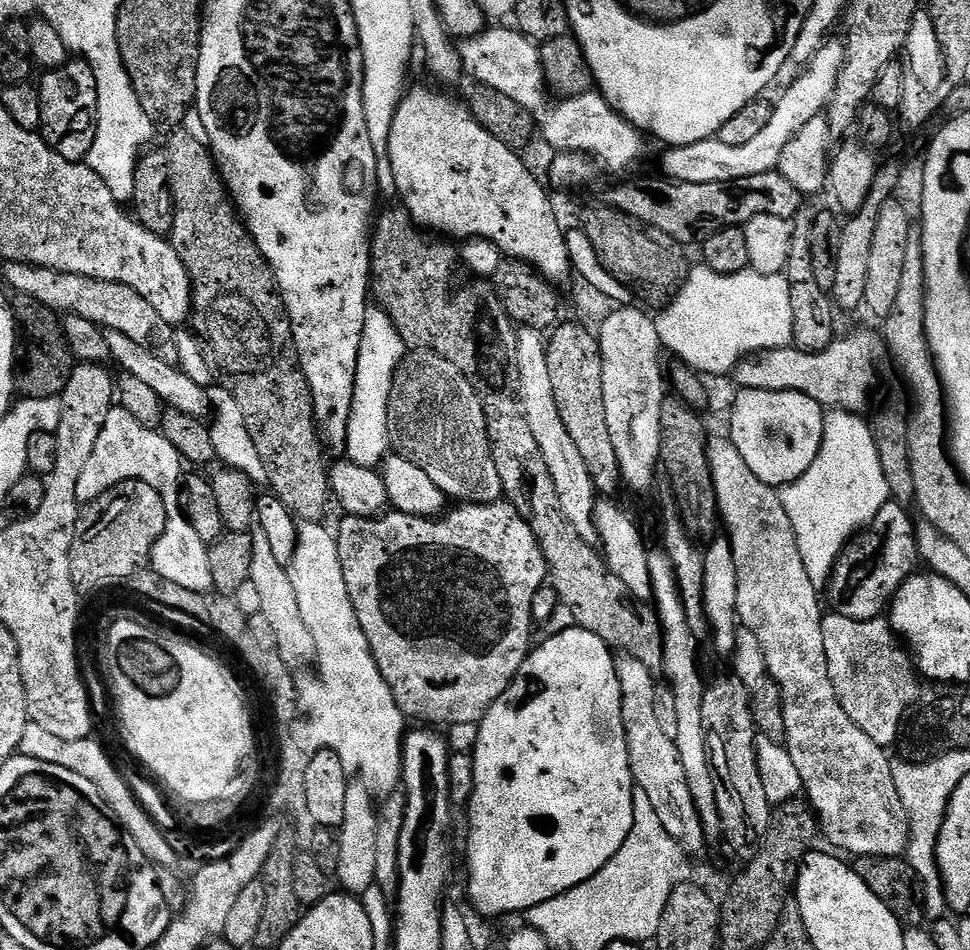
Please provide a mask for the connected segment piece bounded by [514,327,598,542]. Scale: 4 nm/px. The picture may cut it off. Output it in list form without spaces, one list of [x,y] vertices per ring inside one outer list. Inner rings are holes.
[[[521,327],[515,333],[514,376],[515,379],[516,376],[520,379],[520,388],[518,384],[520,408],[530,426],[530,434],[534,434],[540,458],[552,480],[552,488],[556,492],[556,507],[581,541],[595,541],[596,524],[592,521],[592,511],[596,508],[598,493],[586,470],[586,462],[582,462],[582,454],[578,454],[578,446],[570,442],[570,434],[566,434],[566,426],[562,426],[558,406],[554,406],[554,392],[550,390],[550,372],[546,370],[545,351],[545,337],[537,329]]]

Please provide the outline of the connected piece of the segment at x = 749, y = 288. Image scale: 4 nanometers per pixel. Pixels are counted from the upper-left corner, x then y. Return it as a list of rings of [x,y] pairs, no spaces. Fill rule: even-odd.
[[[698,266],[679,285],[676,297],[661,316],[655,317],[661,345],[677,357],[679,363],[688,365],[693,372],[708,376],[731,373],[741,360],[771,348],[786,348],[792,344],[792,311],[790,310],[789,279],[785,275],[767,276],[761,272],[745,270],[738,273],[715,273]]]

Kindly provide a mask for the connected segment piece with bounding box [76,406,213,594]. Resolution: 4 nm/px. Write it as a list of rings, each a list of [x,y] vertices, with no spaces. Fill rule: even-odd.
[[[113,406],[107,412],[102,431],[98,434],[98,446],[94,446],[94,454],[90,454],[82,475],[78,477],[76,498],[81,502],[97,500],[103,492],[124,480],[141,480],[154,486],[164,500],[167,522],[166,530],[152,550],[149,560],[151,571],[161,576],[162,580],[182,586],[185,590],[208,594],[213,591],[208,546],[183,516],[179,495],[182,480],[180,464],[182,458],[178,450],[166,442],[163,434],[140,425],[126,410]]]

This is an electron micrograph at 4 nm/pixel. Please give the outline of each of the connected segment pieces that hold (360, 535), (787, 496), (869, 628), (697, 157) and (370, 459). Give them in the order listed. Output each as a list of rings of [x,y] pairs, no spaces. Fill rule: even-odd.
[[[497,502],[494,504],[465,504],[461,503],[459,506],[452,506],[447,509],[443,514],[433,518],[430,516],[411,516],[410,514],[402,514],[395,510],[385,511],[383,514],[379,514],[372,517],[356,517],[351,515],[345,515],[344,521],[340,524],[340,533],[335,533],[334,539],[336,541],[336,550],[338,558],[340,559],[340,566],[342,568],[342,578],[346,584],[346,590],[348,591],[348,598],[352,603],[352,609],[356,615],[356,621],[360,624],[360,629],[364,631],[364,637],[368,640],[368,649],[372,652],[372,658],[376,663],[378,670],[384,681],[387,682],[388,688],[392,692],[392,700],[400,707],[400,711],[404,713],[405,717],[409,721],[412,720],[425,720],[425,725],[436,726],[432,724],[472,724],[472,726],[479,725],[483,720],[485,714],[490,710],[490,706],[494,706],[494,702],[498,702],[500,695],[510,686],[510,682],[518,674],[520,667],[524,665],[524,660],[527,658],[530,651],[530,643],[528,639],[532,636],[532,630],[528,626],[528,616],[530,620],[530,609],[533,600],[537,594],[541,591],[540,587],[545,587],[546,584],[546,569],[544,566],[544,555],[542,550],[536,545],[536,536],[530,530],[530,526],[522,517],[520,517],[515,508],[507,502]]]
[[[829,411],[824,417],[818,458],[814,458],[802,478],[780,492],[780,502],[790,518],[808,582],[817,590],[827,585],[832,565],[848,541],[890,500],[886,478],[878,463],[878,446],[874,446],[869,421],[864,418],[854,412]]]
[[[828,614],[820,621],[822,642],[826,652],[830,690],[850,722],[880,748],[895,745],[904,718],[904,672],[913,671],[914,661],[902,647],[887,619],[851,620]]]
[[[836,40],[825,41],[802,70],[798,80],[788,89],[782,99],[772,107],[770,122],[756,137],[745,146],[725,146],[718,139],[690,143],[684,147],[671,147],[662,158],[662,168],[671,181],[684,182],[722,182],[746,178],[750,174],[773,171],[780,161],[782,150],[789,141],[799,135],[819,113],[825,111],[842,70],[845,58],[843,43]]]
[[[379,306],[365,311],[364,329],[360,335],[360,349],[356,358],[356,381],[353,386],[352,409],[348,418],[349,461],[360,467],[375,469],[389,455],[388,399],[392,393],[392,379],[397,366],[406,355],[404,339],[394,330],[394,324]]]

